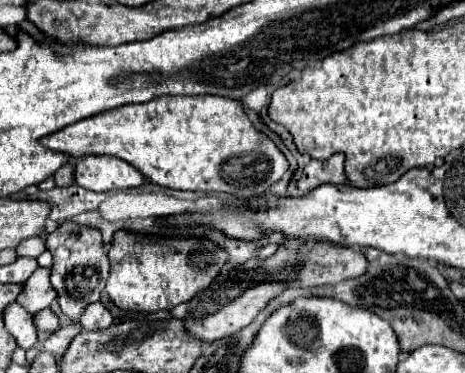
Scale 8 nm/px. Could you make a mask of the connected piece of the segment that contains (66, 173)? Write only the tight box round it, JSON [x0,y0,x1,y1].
[54,163,74,187]

